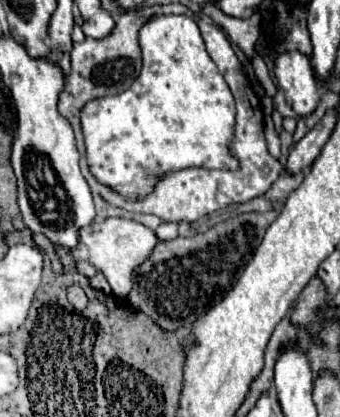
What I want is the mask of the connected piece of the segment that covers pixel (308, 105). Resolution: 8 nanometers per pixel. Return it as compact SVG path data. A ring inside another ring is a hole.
M301 52L279 54L275 60L275 76L293 112L301 118L313 114L319 104L321 90L313 78L309 58Z

